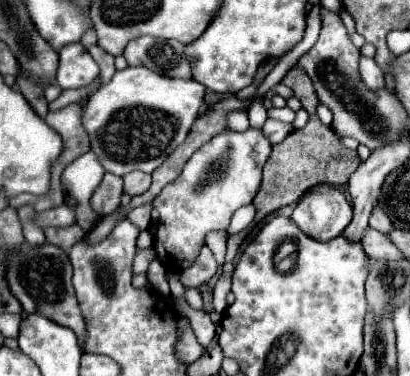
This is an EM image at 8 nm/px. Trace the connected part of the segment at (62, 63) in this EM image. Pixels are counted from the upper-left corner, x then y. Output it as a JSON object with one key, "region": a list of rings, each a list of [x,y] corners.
{"region":[[[67,44],[59,52],[57,84],[65,88],[85,88],[99,76],[97,62],[89,56],[87,48],[81,44]]]}

